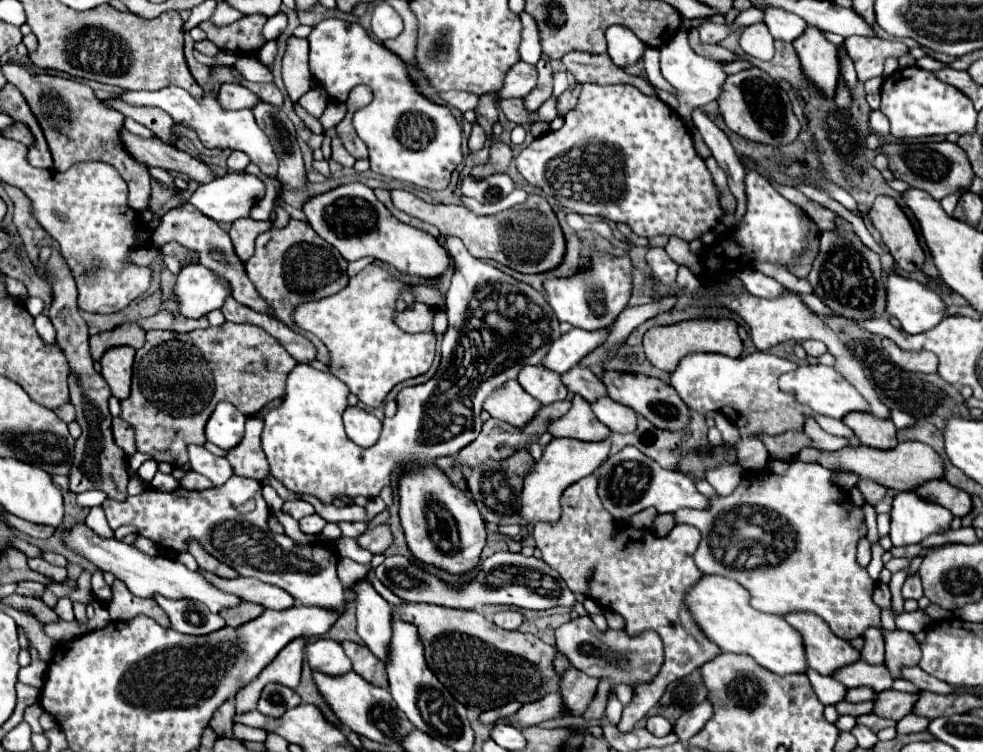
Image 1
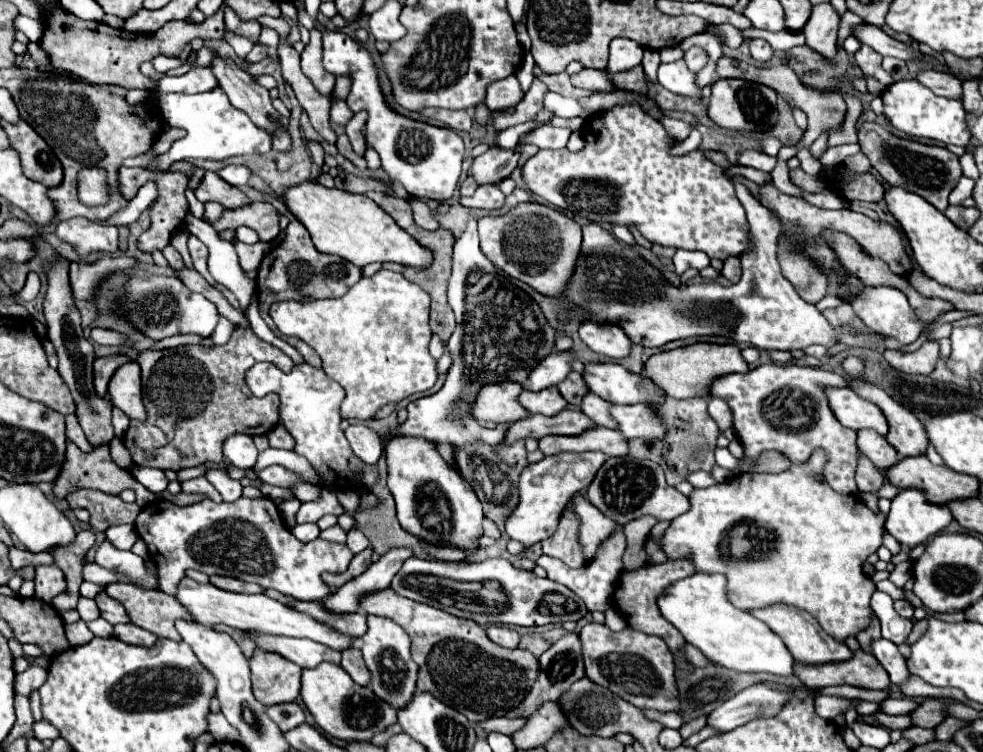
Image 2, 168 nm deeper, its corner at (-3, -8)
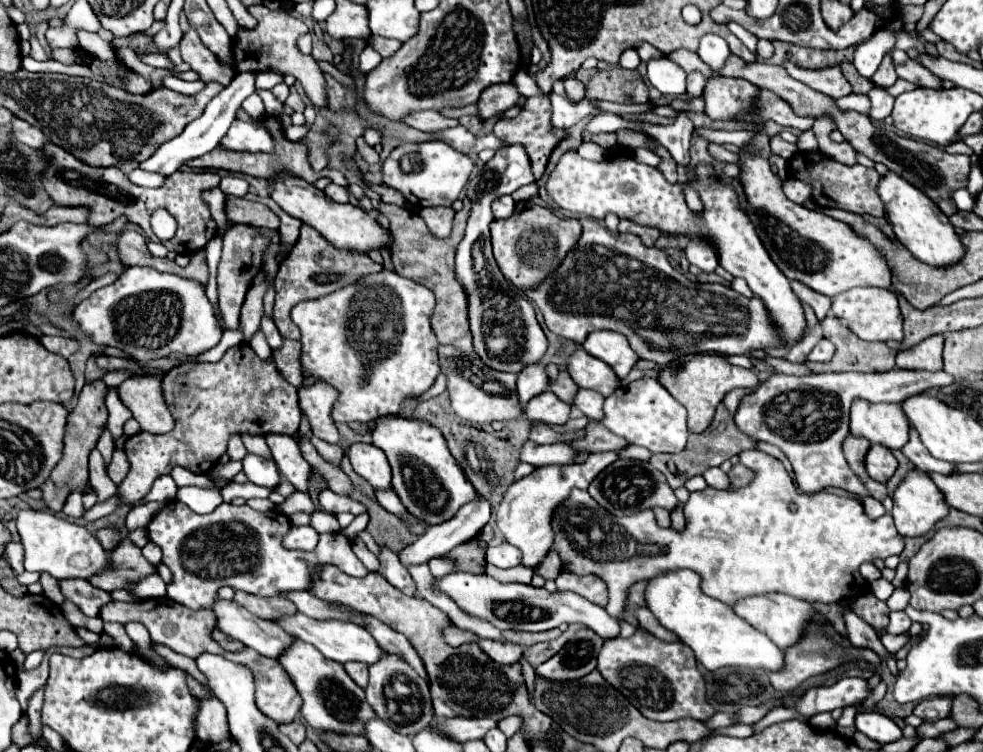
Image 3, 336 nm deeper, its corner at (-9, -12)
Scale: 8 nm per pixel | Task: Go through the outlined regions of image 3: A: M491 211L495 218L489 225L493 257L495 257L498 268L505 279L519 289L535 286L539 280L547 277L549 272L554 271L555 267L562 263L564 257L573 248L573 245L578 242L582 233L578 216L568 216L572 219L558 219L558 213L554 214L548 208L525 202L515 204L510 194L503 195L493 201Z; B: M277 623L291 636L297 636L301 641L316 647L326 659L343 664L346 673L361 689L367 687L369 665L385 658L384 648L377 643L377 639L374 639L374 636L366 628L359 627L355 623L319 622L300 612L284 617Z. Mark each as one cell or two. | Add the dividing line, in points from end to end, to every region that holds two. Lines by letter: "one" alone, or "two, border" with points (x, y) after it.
A: two, border (515, 204), (513, 212), (508, 217), (504, 219), (495, 218)
B: two, border (342, 663), (361, 661), (368, 666)

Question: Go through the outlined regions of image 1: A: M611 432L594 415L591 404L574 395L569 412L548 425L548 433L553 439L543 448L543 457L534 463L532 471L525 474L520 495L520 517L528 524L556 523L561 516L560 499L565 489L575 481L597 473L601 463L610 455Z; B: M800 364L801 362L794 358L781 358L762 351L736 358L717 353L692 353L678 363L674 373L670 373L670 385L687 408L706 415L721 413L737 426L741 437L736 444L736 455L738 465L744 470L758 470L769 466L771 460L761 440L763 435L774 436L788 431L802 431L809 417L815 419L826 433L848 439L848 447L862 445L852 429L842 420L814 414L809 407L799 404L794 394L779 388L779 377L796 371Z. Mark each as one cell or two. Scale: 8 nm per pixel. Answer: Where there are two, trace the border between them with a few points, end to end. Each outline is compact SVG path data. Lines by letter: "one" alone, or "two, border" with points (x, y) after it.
A: two, border (553, 438), (570, 437), (588, 441), (609, 439)
B: one

